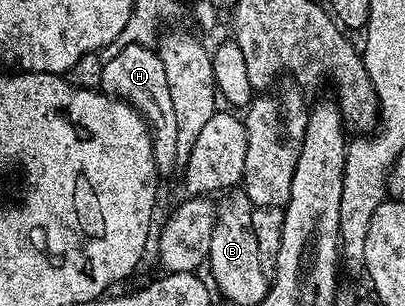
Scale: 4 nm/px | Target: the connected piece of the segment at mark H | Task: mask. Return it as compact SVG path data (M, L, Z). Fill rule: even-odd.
M131 44L123 48L110 62L104 63L100 89L113 97L119 97L121 101L127 101L140 112L150 131L150 143L154 147L154 163L157 174L177 172L178 118L174 115L174 103L170 100L170 82L166 79L166 67L162 67L159 52L155 48L138 44Z

